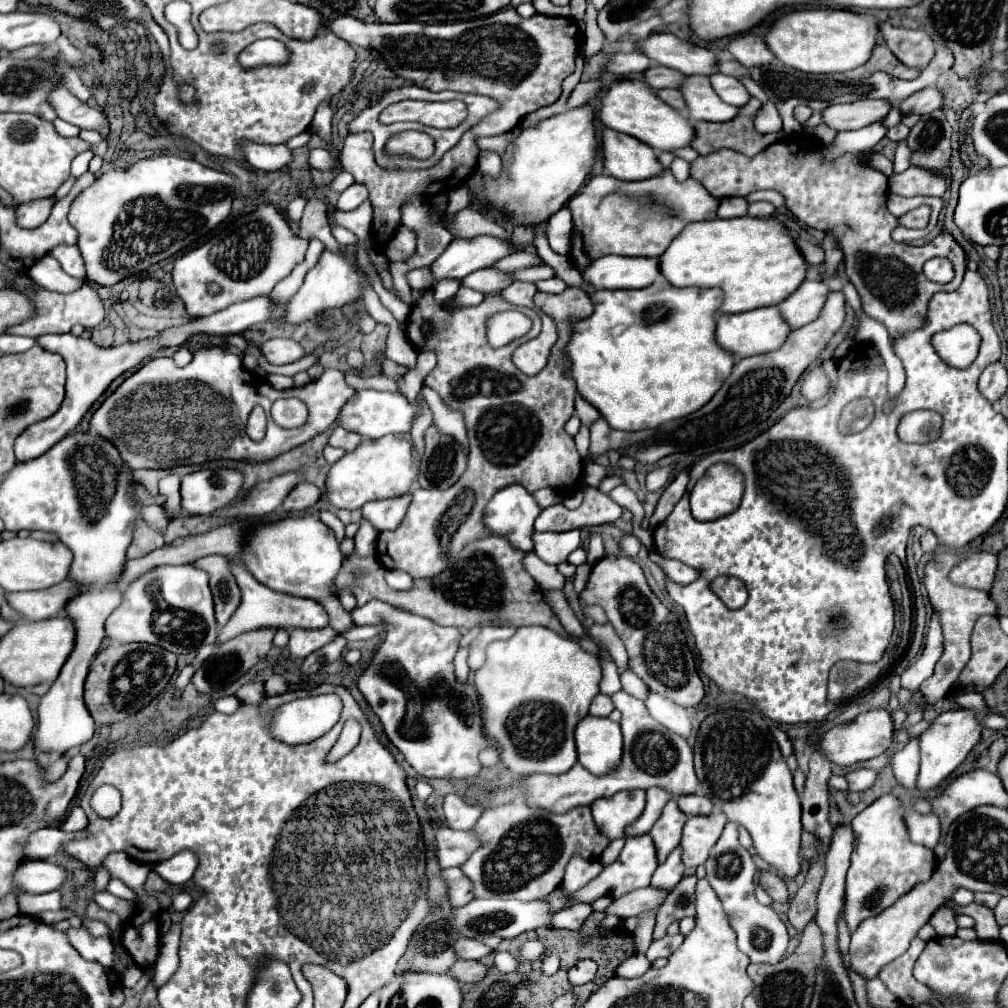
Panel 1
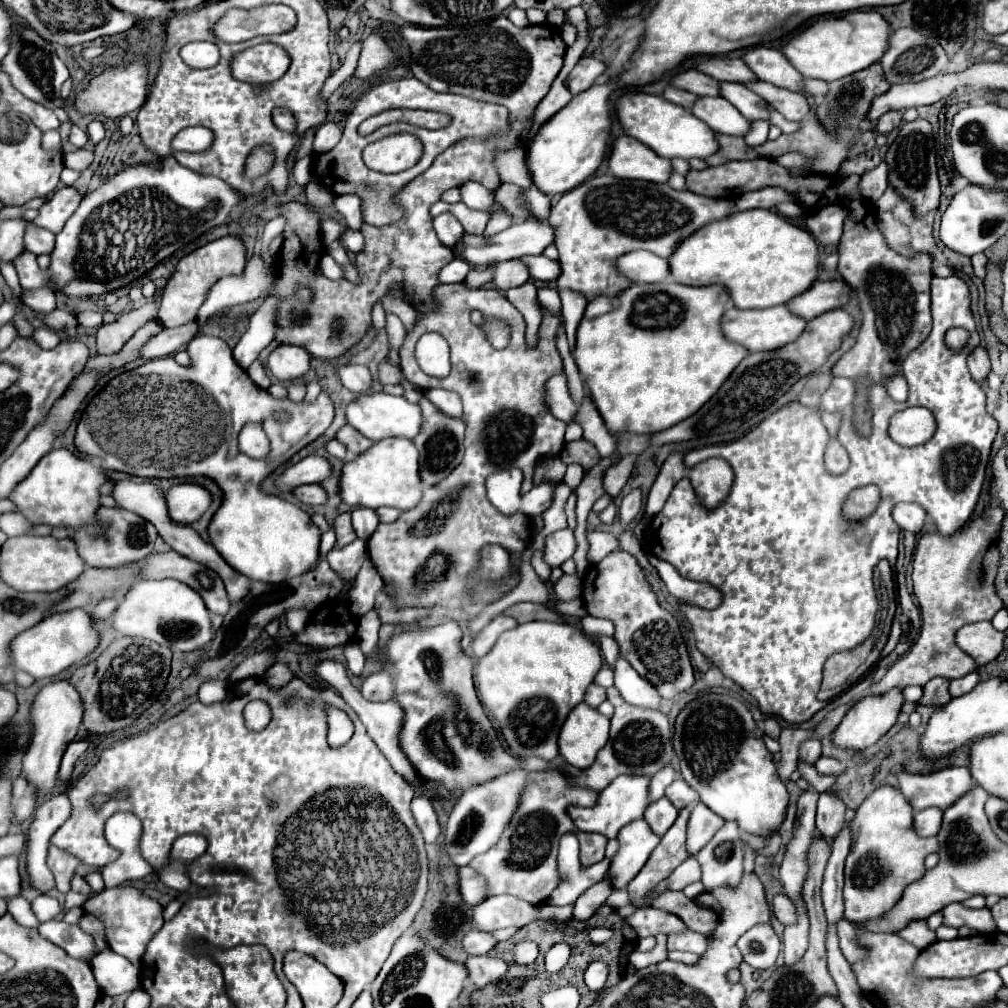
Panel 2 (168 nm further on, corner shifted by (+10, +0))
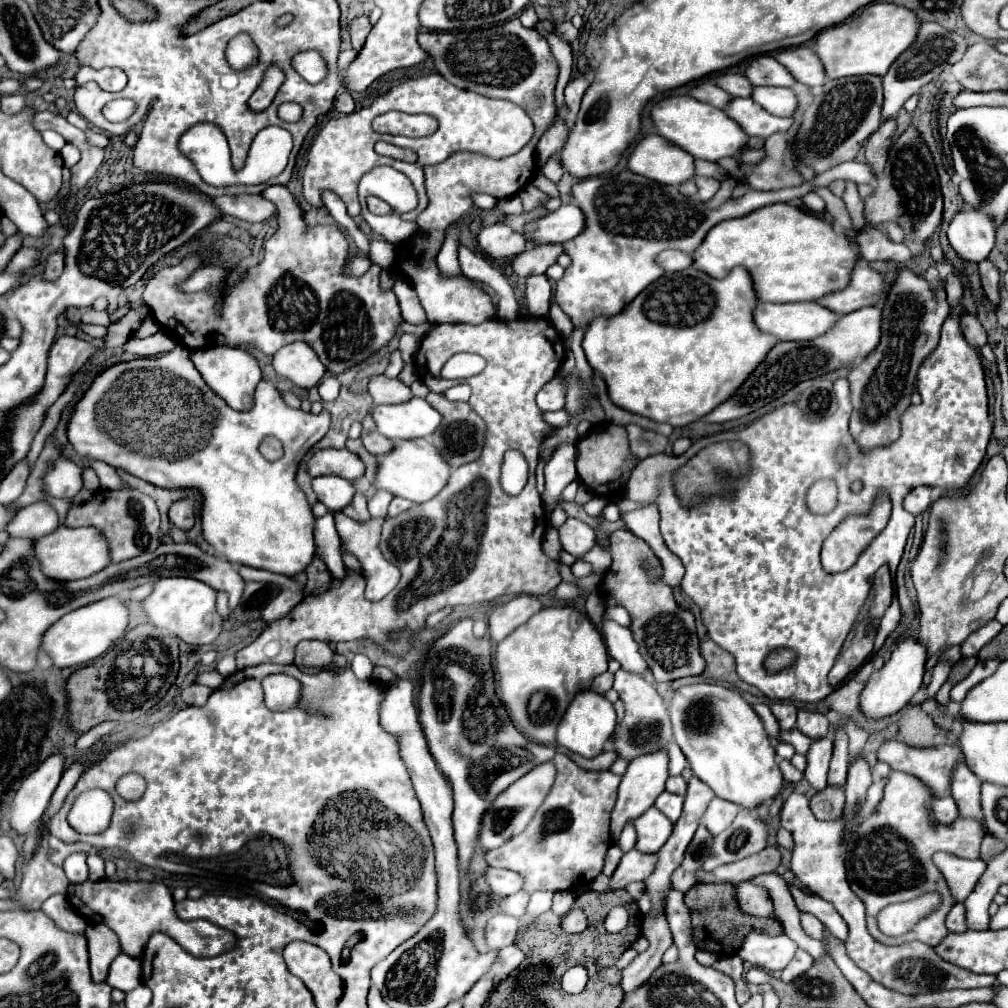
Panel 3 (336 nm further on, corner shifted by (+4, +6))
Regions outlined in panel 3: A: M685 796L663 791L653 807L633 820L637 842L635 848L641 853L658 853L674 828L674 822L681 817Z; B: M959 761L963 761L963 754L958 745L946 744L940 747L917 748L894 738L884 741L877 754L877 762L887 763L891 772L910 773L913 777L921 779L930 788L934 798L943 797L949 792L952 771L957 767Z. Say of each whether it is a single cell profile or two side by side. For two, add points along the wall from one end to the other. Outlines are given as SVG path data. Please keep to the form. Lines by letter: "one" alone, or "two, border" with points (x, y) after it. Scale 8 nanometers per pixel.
A: two, border (653, 806), (663, 814), (672, 823)
B: one

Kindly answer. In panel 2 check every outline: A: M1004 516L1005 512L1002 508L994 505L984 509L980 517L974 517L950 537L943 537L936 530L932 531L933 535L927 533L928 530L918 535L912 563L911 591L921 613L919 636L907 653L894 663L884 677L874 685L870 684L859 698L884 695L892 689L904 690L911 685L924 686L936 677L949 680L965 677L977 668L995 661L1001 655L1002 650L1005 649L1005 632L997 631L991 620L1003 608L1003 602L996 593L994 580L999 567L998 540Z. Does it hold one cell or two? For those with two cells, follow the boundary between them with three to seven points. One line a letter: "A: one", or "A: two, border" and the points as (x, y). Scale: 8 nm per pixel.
A: two, border (990, 622), (982, 620), (965, 624), (954, 635), (957, 646), (972, 659), (977, 667)

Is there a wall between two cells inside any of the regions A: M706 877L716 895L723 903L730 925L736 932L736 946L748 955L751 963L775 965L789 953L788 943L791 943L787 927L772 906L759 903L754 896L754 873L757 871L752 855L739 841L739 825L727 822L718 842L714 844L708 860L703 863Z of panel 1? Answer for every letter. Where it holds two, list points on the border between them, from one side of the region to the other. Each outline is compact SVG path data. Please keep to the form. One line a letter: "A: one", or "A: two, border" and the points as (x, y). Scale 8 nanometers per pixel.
A: one

